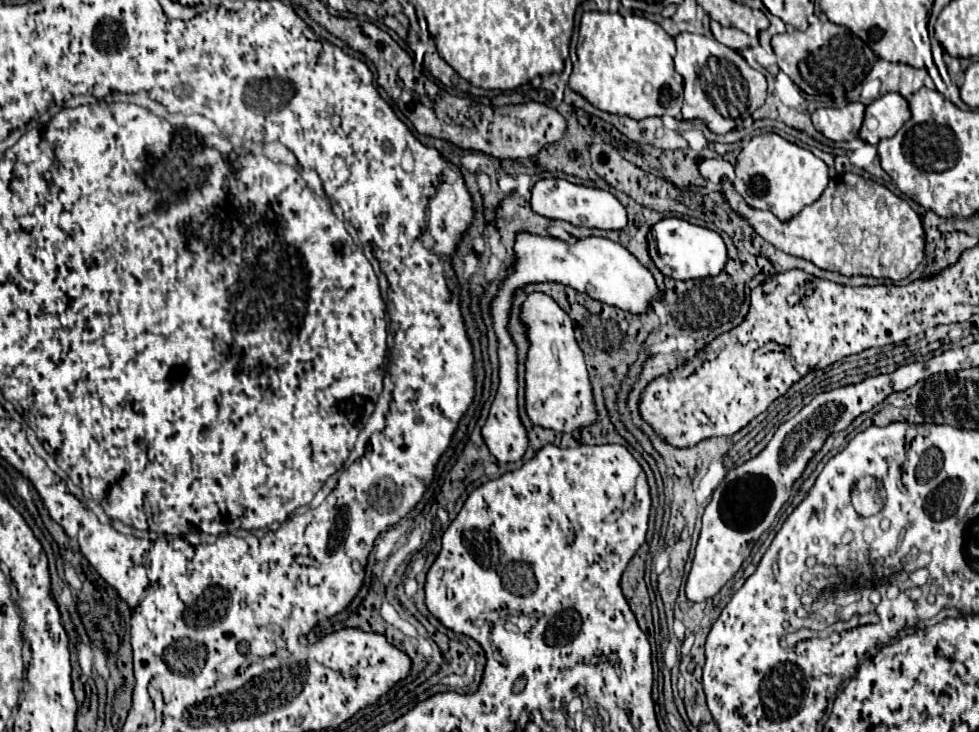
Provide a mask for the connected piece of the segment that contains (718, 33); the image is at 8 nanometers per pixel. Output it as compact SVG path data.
M712 21L712 33L714 33L714 37L716 37L720 43L724 43L724 45L736 49L736 51L759 45L758 37L750 37L744 33L744 31L738 31L738 29L734 29L734 27L732 27L732 29L724 29L724 27L722 27L720 23L716 23L716 21Z

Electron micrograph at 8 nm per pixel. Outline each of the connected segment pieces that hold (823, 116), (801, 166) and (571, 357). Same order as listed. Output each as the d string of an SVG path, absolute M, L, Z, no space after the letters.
M848 103L842 109L816 109L812 123L830 141L852 141L862 125L864 105Z
M776 133L754 137L738 155L736 193L754 209L768 209L780 221L790 221L804 207L820 199L830 183L828 165L812 151L786 141Z
M532 293L524 301L522 319L528 325L530 351L526 361L526 413L534 425L548 427L554 431L570 431L586 425L598 423L598 413L592 395L592 383L588 379L588 369L584 361L584 353L574 339L574 329L570 317L544 293Z

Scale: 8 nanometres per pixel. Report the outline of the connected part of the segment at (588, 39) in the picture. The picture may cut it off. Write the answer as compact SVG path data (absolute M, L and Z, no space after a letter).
M588 11L582 15L580 33L576 47L577 61L573 64L570 75L570 87L580 93L588 103L596 109L614 113L614 115L628 115L632 119L646 119L646 117L662 117L672 115L674 119L682 119L682 77L674 71L672 57L676 53L674 39L654 21L648 21L636 13L622 17L620 13L600 13Z

